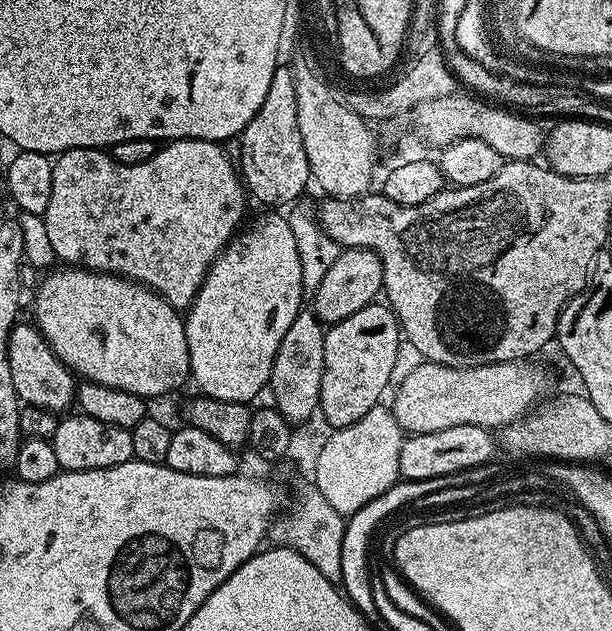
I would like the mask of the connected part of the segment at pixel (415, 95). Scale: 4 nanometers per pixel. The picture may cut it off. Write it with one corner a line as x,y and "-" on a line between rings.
432,37
432,44
433,46
424,49
424,53
417,53
406,75
382,89
354,91
345,95
345,105
364,120
377,123
376,121
397,120
424,102
435,104
436,101
445,101
449,95
458,93
460,82
447,66
435,37

